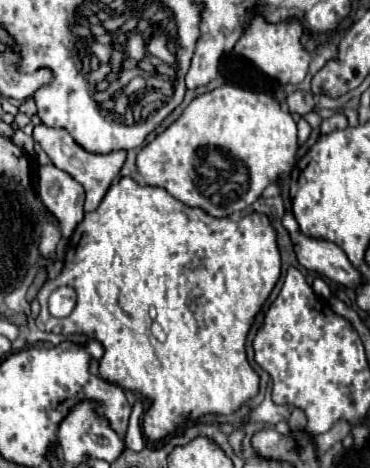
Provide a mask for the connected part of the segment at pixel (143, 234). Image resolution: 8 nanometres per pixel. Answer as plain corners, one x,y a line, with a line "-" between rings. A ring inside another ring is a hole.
121,177
119,181
115,181
115,185
111,185
111,189
103,197
101,205
93,213
85,213
83,221
77,225
75,233
69,239
67,253
65,253
65,265
63,265
61,273
55,279
45,281
45,285
39,289
37,301
41,303
41,313
37,317
37,327
43,331
61,333
61,335
81,335
83,333
85,337
99,341
103,345
103,357
99,359
101,379
149,399
149,409
143,415
141,429
143,429
145,439
151,445
159,445
169,435
181,431
189,421
197,421
203,415
231,415
231,413
239,411
249,399
253,399
259,393
259,375
253,371
253,367
247,361
245,341
247,341
247,333
255,321
255,315
261,311
263,303
267,301
269,293
277,285
279,277
281,277
281,259
279,259
279,249
277,249
277,241
275,241
275,229
271,227
271,223
265,215
251,213
251,215
243,217
241,221
231,221
229,217
215,219
215,217
203,213
201,209
191,209
191,207
183,205
181,201
171,197
165,189
141,187
131,177
-
63,285
69,285
75,289
77,305
69,317
57,319
49,313
47,299
57,287
63,287
-
151,309
155,309
155,313
157,313
155,317
151,317

